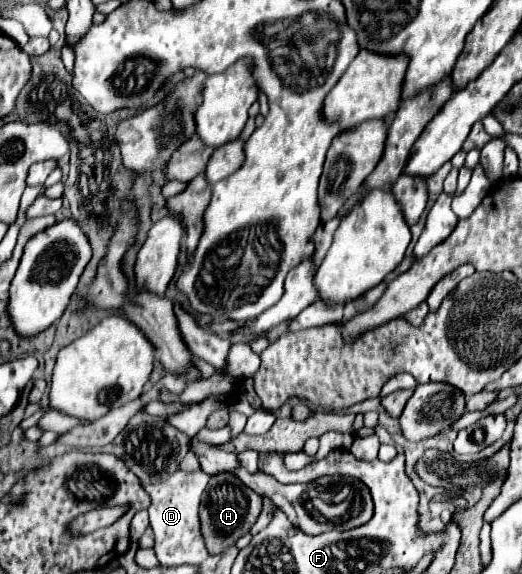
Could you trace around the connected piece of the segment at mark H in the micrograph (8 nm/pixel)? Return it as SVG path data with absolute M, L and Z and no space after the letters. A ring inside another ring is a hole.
M211 475L209 487L201 501L201 531L205 537L205 543L211 553L221 553L227 547L235 545L235 541L249 533L251 525L257 521L261 511L261 497L251 491L243 481L237 481L233 475Z

